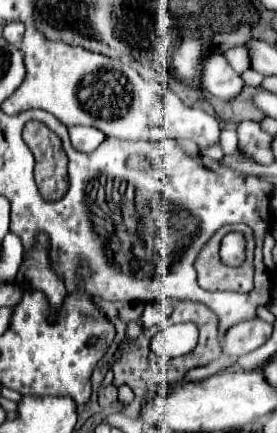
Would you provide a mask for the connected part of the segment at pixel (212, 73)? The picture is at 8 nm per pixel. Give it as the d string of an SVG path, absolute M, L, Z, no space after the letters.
M213 52L203 66L203 88L215 98L233 100L245 88L245 82L229 66L223 54Z

